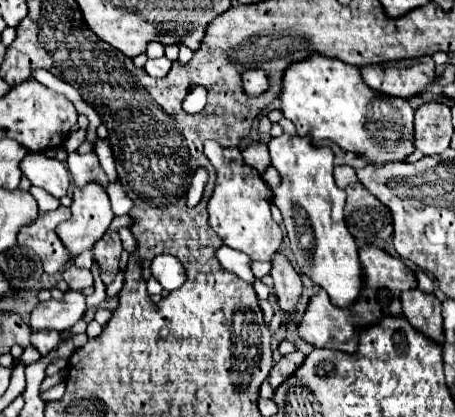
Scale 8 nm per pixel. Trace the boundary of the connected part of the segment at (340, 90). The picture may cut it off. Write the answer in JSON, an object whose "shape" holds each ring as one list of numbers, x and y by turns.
{"shape":[[312,54,312,58,292,64,284,74,284,88,280,94,282,100,282,112,288,120,294,122,296,132,300,136,310,136,312,142,320,140,332,140,346,152,356,152,360,158,374,166,384,166,386,162,406,160,412,152,412,122,414,122,414,110,406,100,384,96,376,90,370,90,370,86,364,86,364,80,360,78,360,68,348,66,336,58,324,58,320,54]]}

